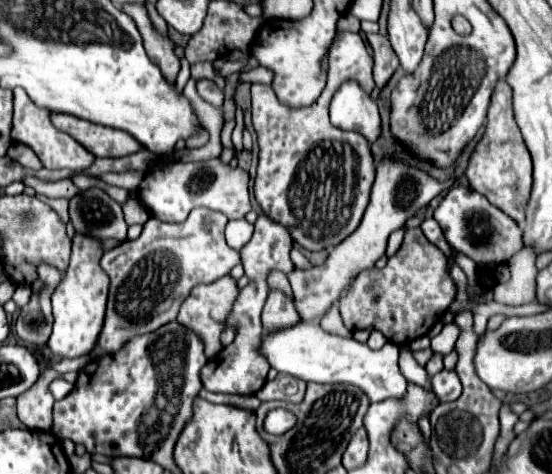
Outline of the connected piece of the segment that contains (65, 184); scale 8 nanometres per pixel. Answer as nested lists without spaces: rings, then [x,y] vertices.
[[[24,175],[22,183],[26,187],[32,187],[36,193],[42,193],[46,197],[74,197],[78,193],[78,189],[74,187],[74,183],[70,179],[60,179],[60,181],[44,181],[44,179],[38,179],[34,175]]]

